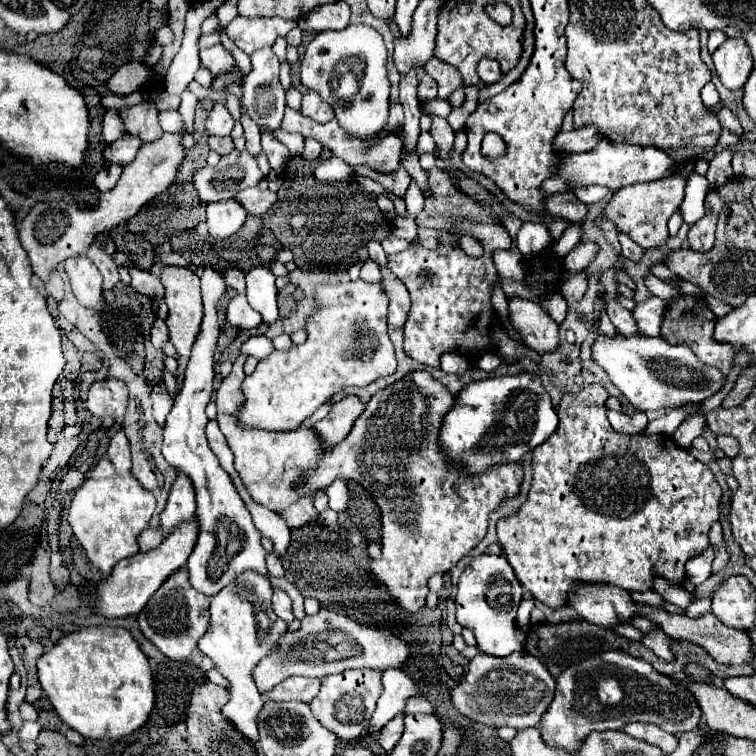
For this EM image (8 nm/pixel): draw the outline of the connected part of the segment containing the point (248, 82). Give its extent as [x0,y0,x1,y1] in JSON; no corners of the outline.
[242,47,284,129]

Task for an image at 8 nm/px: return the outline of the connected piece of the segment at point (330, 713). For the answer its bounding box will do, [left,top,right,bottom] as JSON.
[310,669,382,741]

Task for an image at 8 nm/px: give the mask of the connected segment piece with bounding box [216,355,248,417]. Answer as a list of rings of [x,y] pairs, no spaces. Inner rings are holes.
[[[240,355],[236,361],[234,361],[234,367],[232,367],[232,373],[222,381],[220,389],[216,391],[216,405],[218,405],[218,413],[226,413],[226,415],[232,415],[236,417],[238,415],[238,409],[242,409],[244,405],[244,393],[242,393],[242,381],[244,381],[244,361],[248,357],[246,355]]]

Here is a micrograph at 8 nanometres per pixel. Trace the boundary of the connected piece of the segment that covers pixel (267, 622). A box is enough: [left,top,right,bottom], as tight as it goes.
[198,571,288,743]

